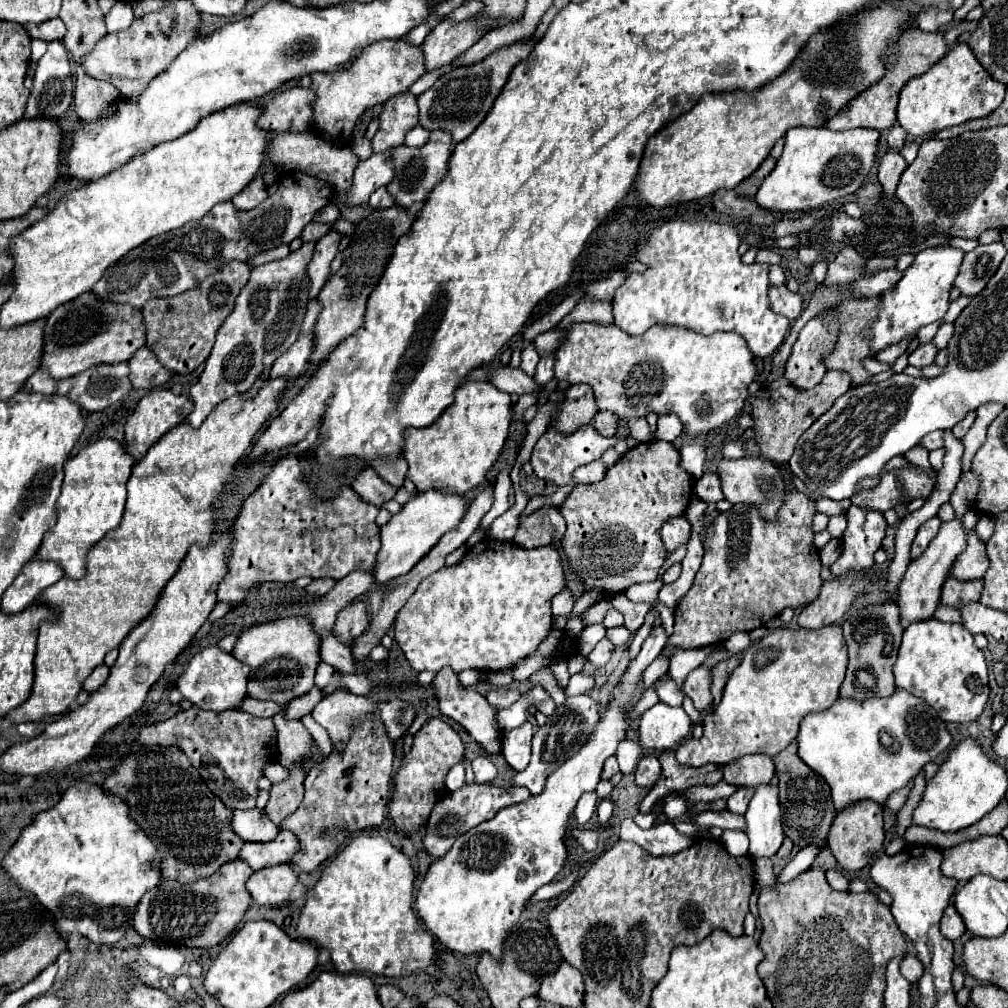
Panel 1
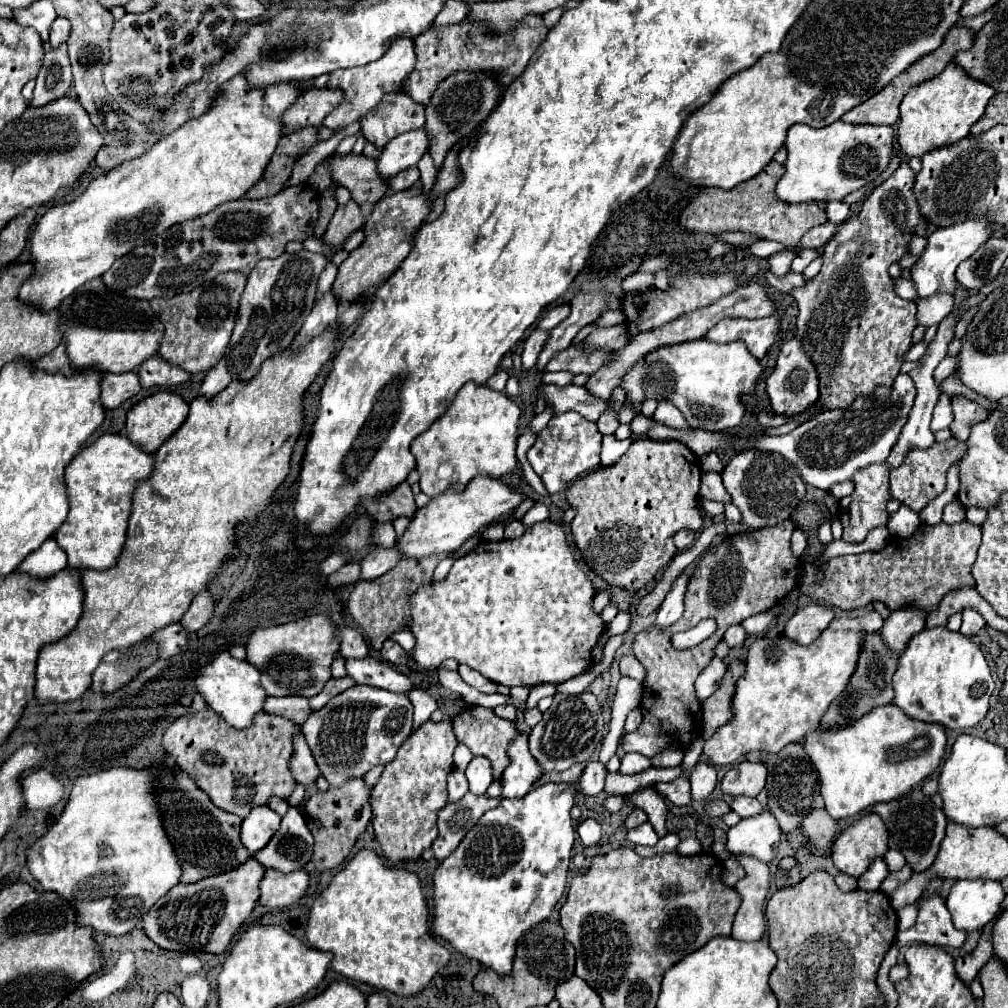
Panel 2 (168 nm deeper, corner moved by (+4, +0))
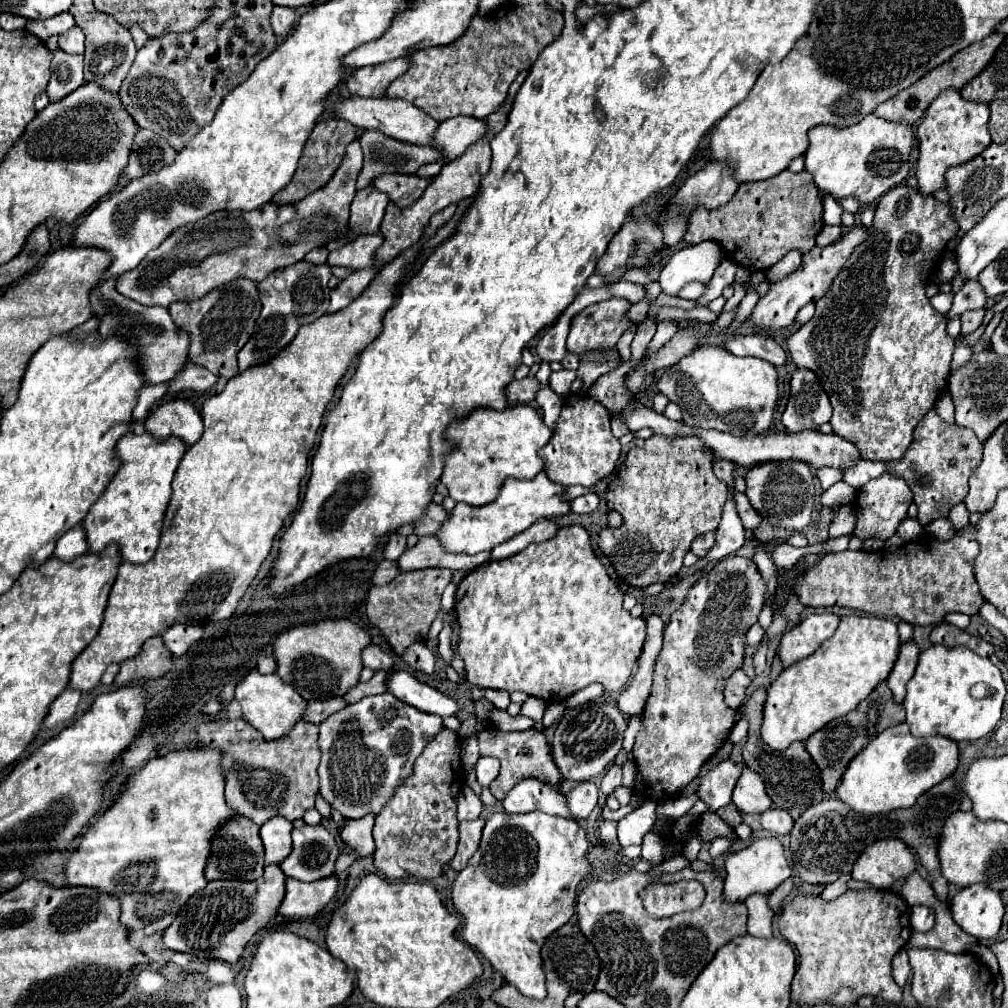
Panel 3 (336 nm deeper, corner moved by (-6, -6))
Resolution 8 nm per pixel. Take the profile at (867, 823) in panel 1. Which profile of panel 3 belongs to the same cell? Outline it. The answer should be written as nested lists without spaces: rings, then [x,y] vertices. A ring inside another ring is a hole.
[[[882,838],[870,844],[854,862],[852,878],[888,890],[900,876],[912,874],[916,868],[914,856],[898,838]]]

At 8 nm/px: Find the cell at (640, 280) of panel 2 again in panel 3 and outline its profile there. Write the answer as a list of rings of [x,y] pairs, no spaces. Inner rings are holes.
[[[702,242],[678,250],[660,270],[658,284],[664,294],[678,296],[684,284],[698,280],[710,282],[716,266],[720,264],[720,246],[716,242]]]

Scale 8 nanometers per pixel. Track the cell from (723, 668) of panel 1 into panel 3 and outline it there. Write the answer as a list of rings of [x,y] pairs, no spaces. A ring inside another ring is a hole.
[[[760,686],[756,688],[746,704],[742,708],[738,708],[738,716],[740,718],[746,718],[750,728],[748,728],[748,742],[744,744],[744,762],[750,770],[758,770],[760,776],[764,778],[766,782],[766,792],[768,796],[772,798],[774,806],[778,808],[784,808],[790,812],[790,816],[796,820],[800,818],[800,814],[822,802],[824,800],[824,792],[822,792],[822,780],[820,780],[820,770],[818,766],[812,762],[812,756],[808,754],[806,746],[800,742],[800,744],[792,744],[788,750],[784,752],[776,752],[770,750],[762,740],[760,740],[760,718],[762,718],[762,704],[764,704],[764,694],[766,690]]]

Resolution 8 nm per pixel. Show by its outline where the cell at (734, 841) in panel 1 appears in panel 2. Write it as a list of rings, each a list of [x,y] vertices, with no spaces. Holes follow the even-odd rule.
[[[736,856],[736,860],[746,868],[746,880],[740,880],[734,886],[734,890],[742,898],[742,904],[734,918],[732,938],[752,942],[760,940],[766,930],[762,908],[770,888],[770,870],[760,860],[748,856]]]

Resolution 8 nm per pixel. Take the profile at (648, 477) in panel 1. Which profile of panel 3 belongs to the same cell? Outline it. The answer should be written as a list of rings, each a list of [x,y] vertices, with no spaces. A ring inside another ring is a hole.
[[[650,436],[642,448],[632,448],[626,454],[616,482],[608,484],[608,488],[602,492],[602,498],[622,516],[624,522],[620,528],[602,528],[598,534],[598,548],[604,552],[604,556],[610,558],[616,574],[624,578],[626,584],[646,588],[654,582],[668,582],[672,576],[676,576],[692,540],[704,532],[716,530],[722,518],[724,502],[728,500],[728,488],[724,482],[714,478],[712,458],[708,458],[708,450],[704,450],[700,442],[684,438],[684,442],[674,442],[668,446],[664,438]]]

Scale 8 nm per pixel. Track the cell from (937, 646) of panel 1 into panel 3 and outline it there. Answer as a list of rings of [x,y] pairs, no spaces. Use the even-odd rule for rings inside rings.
[[[932,644],[920,654],[916,672],[908,682],[904,698],[906,722],[914,736],[942,734],[956,742],[978,740],[992,732],[994,726],[998,724],[1004,694],[1006,686],[1002,674],[990,662],[990,658],[982,658],[964,646],[948,648],[944,644]],[[980,682],[988,686],[988,694],[984,698],[974,698],[970,694],[970,688]]]

